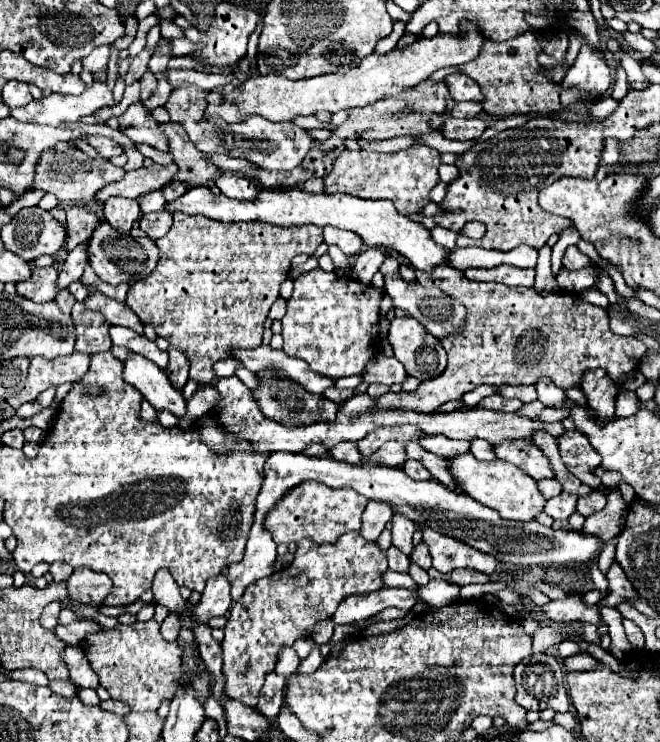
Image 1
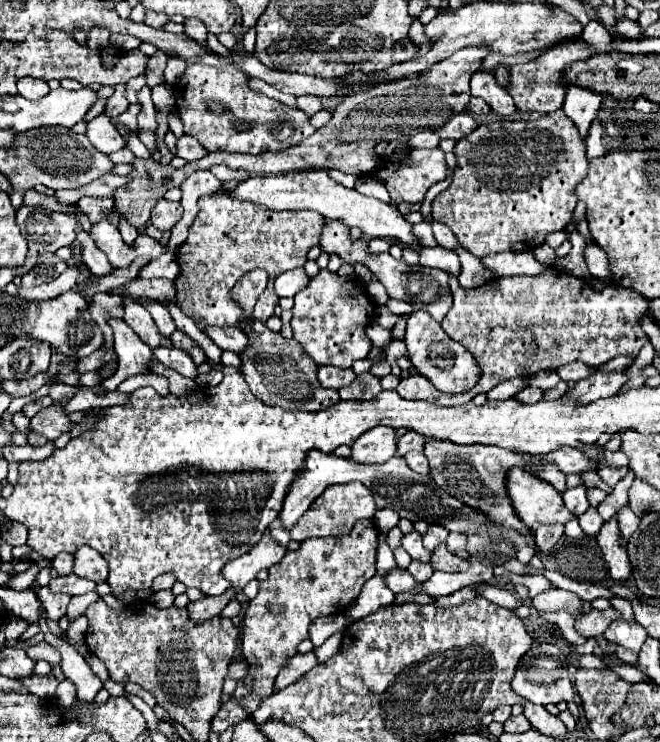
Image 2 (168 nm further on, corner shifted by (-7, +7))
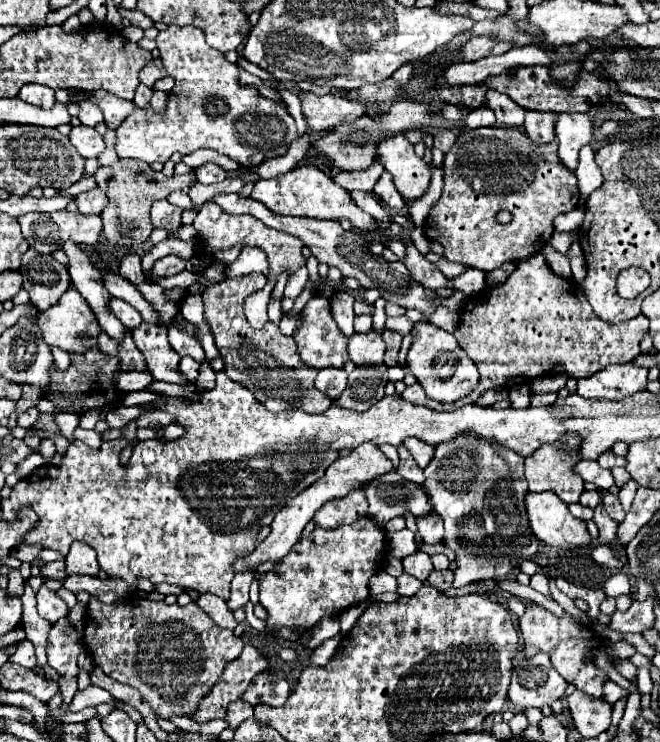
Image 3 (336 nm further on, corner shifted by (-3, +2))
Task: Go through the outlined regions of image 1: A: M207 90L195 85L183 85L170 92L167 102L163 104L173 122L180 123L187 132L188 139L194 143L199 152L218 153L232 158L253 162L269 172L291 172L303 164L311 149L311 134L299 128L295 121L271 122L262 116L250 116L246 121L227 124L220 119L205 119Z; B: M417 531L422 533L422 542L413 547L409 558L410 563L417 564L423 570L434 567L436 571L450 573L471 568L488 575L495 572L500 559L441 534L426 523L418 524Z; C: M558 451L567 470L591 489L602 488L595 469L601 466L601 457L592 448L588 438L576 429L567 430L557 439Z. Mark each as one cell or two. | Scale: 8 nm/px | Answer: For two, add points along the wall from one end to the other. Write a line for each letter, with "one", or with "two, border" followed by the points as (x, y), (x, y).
A: one
B: two, border (423, 541), (428, 548), (432, 566)
C: one

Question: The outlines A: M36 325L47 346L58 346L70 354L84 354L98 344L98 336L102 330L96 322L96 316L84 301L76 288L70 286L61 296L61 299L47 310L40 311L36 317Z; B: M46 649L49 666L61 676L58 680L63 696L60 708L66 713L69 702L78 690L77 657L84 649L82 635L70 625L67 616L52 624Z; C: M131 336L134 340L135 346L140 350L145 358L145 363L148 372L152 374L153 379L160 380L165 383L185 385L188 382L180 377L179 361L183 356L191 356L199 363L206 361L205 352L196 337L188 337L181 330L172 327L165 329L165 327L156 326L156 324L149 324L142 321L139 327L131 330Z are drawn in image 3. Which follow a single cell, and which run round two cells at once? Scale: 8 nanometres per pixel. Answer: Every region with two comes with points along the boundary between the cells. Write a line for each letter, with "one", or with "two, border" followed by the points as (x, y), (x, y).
A: one
B: one
C: two, border (168, 329), (167, 338), (169, 345), (182, 356)

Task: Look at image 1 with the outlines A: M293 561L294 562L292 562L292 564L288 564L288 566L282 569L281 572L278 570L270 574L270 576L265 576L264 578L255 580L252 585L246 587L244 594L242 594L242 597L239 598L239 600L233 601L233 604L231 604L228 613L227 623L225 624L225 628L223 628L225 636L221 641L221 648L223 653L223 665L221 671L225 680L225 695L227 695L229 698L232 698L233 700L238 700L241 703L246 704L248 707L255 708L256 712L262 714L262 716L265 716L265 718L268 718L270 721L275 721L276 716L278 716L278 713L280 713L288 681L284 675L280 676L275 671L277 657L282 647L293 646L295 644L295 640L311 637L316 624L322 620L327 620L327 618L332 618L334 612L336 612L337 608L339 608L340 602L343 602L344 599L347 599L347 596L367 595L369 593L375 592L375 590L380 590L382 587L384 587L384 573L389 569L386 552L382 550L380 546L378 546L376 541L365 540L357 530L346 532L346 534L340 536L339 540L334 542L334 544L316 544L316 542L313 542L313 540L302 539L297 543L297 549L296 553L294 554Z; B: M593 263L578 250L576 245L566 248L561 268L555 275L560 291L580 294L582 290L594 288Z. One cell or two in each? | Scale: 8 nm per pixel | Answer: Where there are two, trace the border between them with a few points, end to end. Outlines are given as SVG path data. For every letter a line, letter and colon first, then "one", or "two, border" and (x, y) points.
A: two, border (274, 671), (271, 671), (264, 678), (258, 692), (255, 707)
B: two, border (562, 265), (569, 269), (591, 268)

